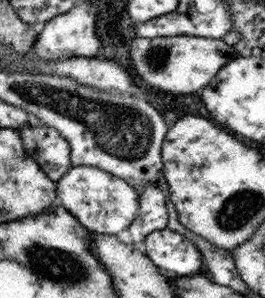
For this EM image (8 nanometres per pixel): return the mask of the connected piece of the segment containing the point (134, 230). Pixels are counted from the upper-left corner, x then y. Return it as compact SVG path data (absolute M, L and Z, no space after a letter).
M145 187L138 191L138 212L126 228L134 244L140 247L149 233L165 229L170 219L165 197L159 188Z

